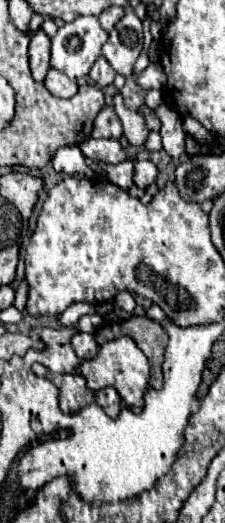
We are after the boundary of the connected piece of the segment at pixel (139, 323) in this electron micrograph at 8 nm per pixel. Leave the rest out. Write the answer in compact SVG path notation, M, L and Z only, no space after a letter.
M132 316L130 320L120 324L120 330L122 330L124 336L130 336L138 344L138 348L146 354L146 358L152 366L150 386L154 390L160 390L162 388L164 348L166 348L166 342L168 342L164 328L148 316Z

